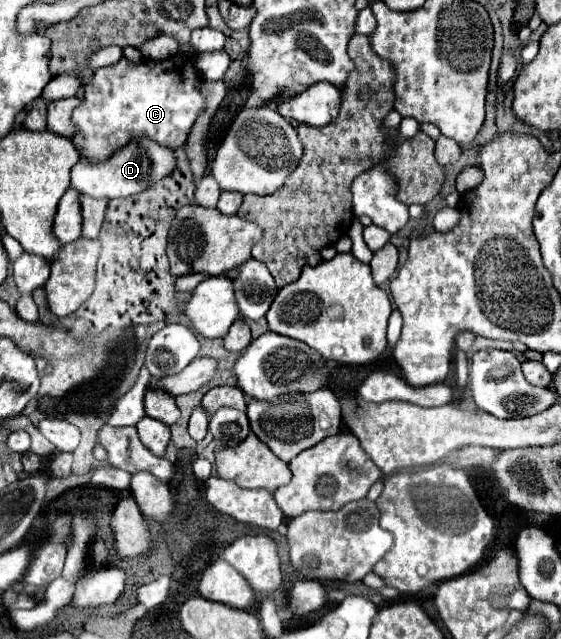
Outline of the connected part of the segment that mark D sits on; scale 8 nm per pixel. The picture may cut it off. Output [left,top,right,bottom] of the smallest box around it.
[71,138,175,198]

